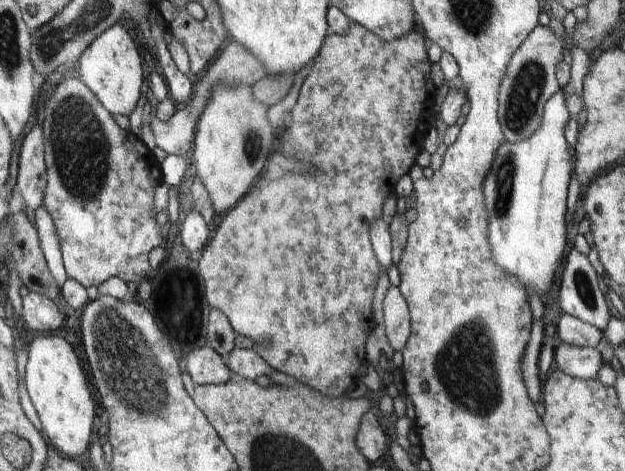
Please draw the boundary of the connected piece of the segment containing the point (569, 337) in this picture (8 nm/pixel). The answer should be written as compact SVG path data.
M561 313L557 322L557 334L565 344L595 348L601 342L604 332L581 319Z

